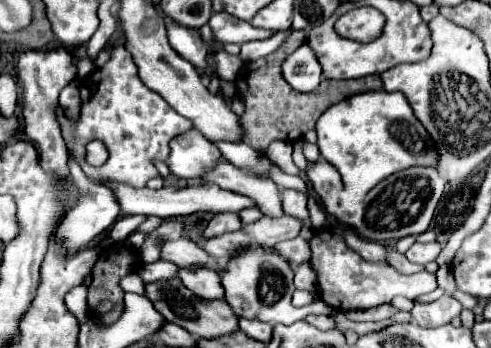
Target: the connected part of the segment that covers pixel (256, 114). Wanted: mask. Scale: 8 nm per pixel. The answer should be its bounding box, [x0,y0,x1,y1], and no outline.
[236,32,382,152]

